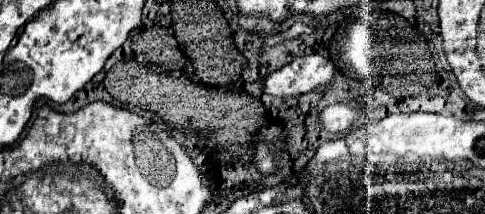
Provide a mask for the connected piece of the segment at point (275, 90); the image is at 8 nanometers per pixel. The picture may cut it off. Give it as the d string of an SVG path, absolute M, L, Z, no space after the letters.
M313 53L293 59L283 69L271 73L265 81L265 93L275 97L288 97L308 93L317 85L329 84L336 68L325 57Z

